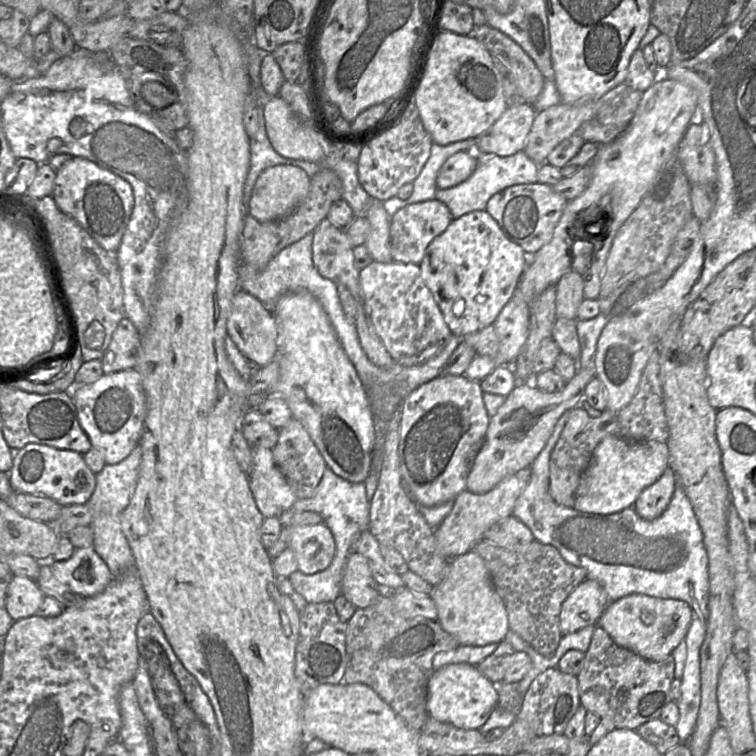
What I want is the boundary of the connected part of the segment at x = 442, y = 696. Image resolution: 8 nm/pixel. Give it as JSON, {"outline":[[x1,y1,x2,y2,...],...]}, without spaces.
{"outline":[[468,663,448,664,435,670,427,686,427,712,429,717,450,723,462,729,479,729,496,708,497,685]]}

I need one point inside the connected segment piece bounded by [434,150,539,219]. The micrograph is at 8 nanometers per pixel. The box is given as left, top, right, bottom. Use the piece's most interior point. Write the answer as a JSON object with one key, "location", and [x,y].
{"location":[494,173]}

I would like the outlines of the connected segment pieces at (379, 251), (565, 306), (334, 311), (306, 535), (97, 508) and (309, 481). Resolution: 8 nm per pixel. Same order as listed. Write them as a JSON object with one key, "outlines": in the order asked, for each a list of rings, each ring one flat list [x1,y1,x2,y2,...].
{"outlines":[[[372,200,364,216,370,223,370,231,363,245,367,248,373,261,392,262,390,251,390,217,382,201]],[[571,269,556,284,557,318,577,319,577,311,583,299,583,275]],[[308,233,303,238,293,244,283,248,275,257,273,257,266,268,261,272,255,272,240,262,238,267,239,289,244,290,255,296,273,313,273,306,277,300,284,294,307,290,313,294,325,310,336,336,347,354,349,360,354,365,361,382,365,386,368,377,372,377,375,381,389,382,394,379,405,367,397,363,393,363,388,367,378,367,374,365,367,357,363,349,360,347,359,338,355,323,348,318,340,304,337,294,336,284,322,277,317,271,313,263,313,244,314,234]],[[324,523,288,527,288,546,296,558,297,570,313,574,325,569,335,554,335,543,329,528]],[[137,445,121,462,113,465,106,464,103,469,96,474,95,489,86,503,92,513,90,526,94,533,93,548,106,562,114,578,134,568,134,557,122,531,120,517,121,513,127,507,135,489,141,461,142,451,141,447]],[[292,418,279,429,278,440,272,448,273,460,298,499,311,497,319,484,326,463,302,423]]]}

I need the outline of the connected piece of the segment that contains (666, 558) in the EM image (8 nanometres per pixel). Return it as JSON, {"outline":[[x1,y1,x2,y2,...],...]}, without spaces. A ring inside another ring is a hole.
{"outline":[[560,418,546,445,530,465,529,482,517,498,512,515,530,529,536,541,555,547,566,562,583,568,587,572,587,578,597,581,604,588,610,602,631,594,644,594,657,598,678,599,689,605,692,618,685,636,687,657,681,677,681,695,675,701,679,708,679,719,675,729,680,742,684,743,695,729,700,708,700,648,706,635,709,597,708,555,692,504,683,487,677,482,677,478,669,505,653,520,640,517,634,506,612,514,595,514,557,504,549,494,549,463,558,435,555,432,559,422]]}

